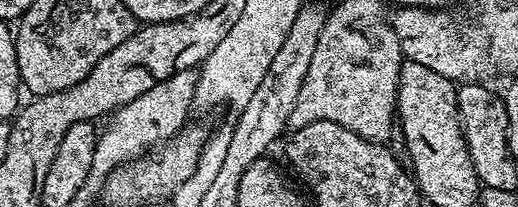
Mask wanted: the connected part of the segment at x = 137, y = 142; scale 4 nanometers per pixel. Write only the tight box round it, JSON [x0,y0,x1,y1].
[90,69,197,183]

